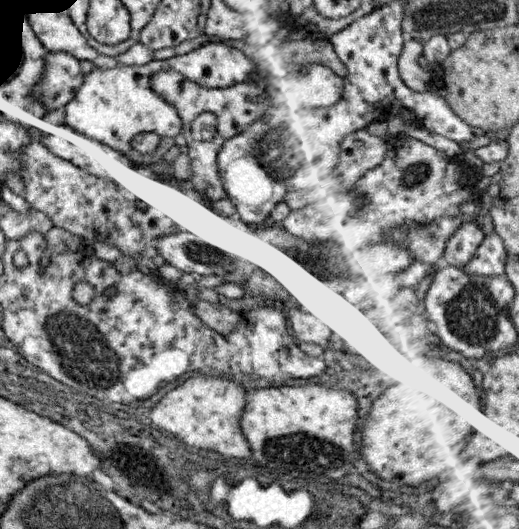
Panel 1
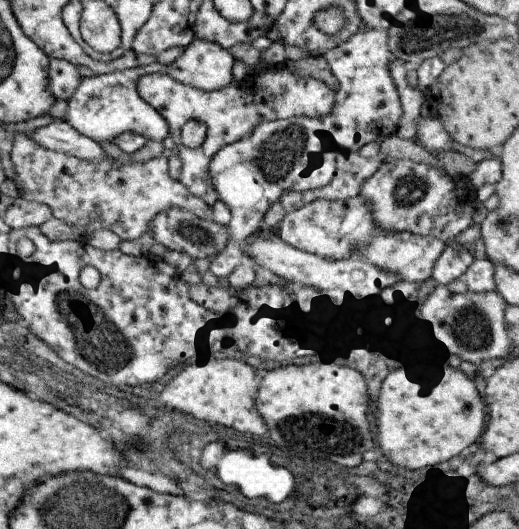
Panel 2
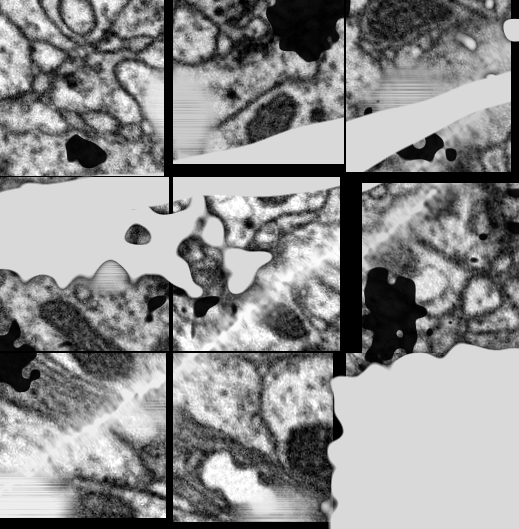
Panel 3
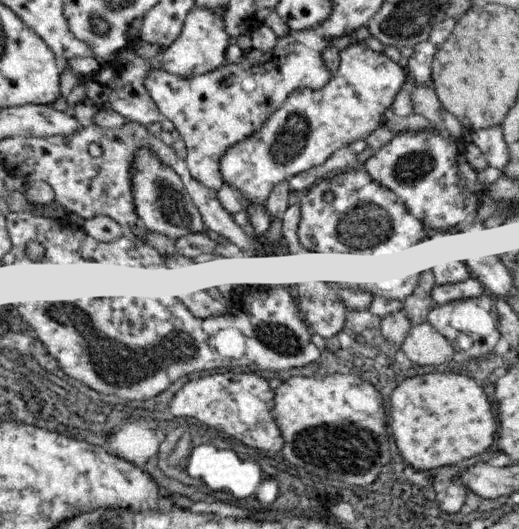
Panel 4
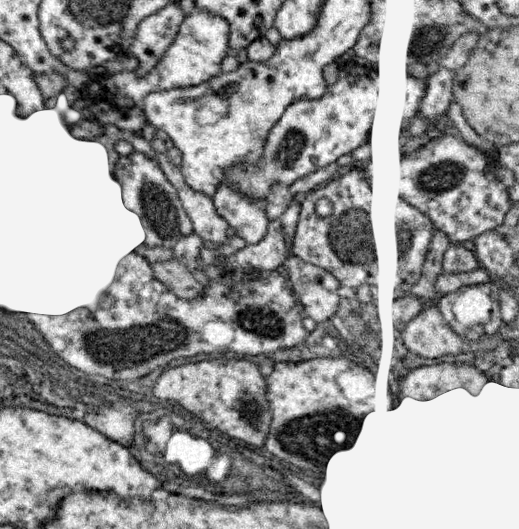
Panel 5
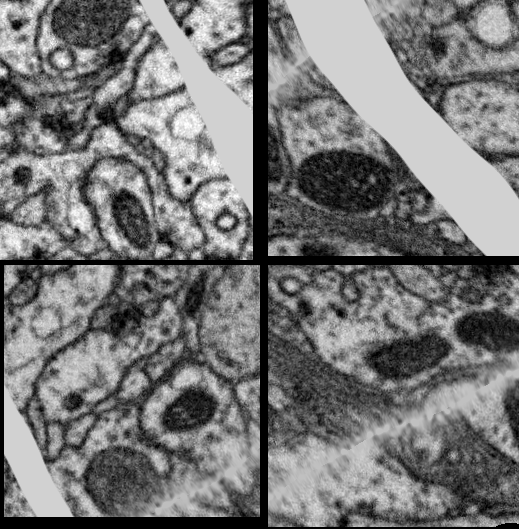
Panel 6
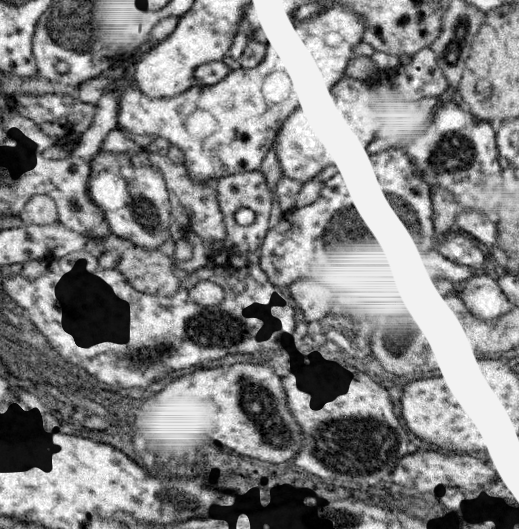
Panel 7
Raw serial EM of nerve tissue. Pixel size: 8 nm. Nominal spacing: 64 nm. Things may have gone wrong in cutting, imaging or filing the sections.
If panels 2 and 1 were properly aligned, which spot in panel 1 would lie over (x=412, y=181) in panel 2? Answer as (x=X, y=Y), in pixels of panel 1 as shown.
(x=419, y=161)

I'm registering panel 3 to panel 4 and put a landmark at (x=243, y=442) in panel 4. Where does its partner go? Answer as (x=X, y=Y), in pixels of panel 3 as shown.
(x=242, y=445)

